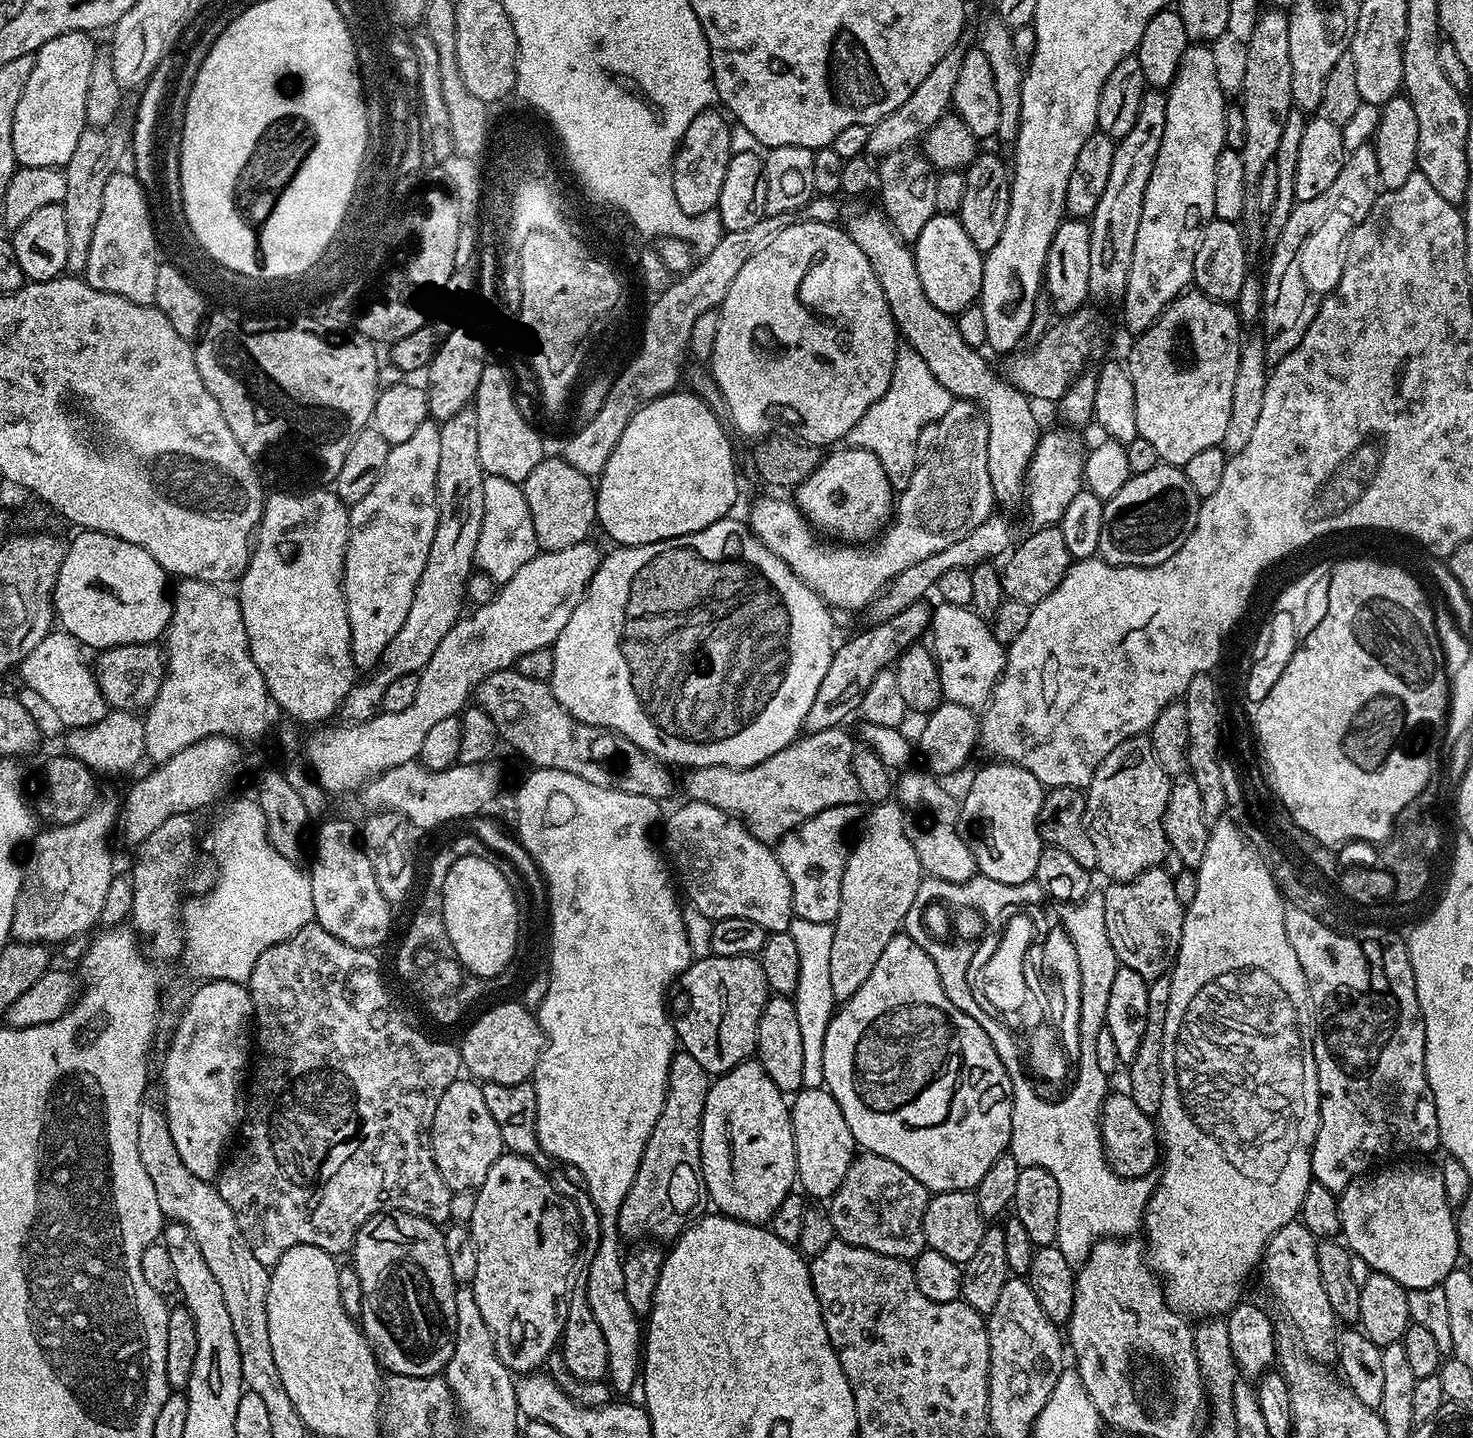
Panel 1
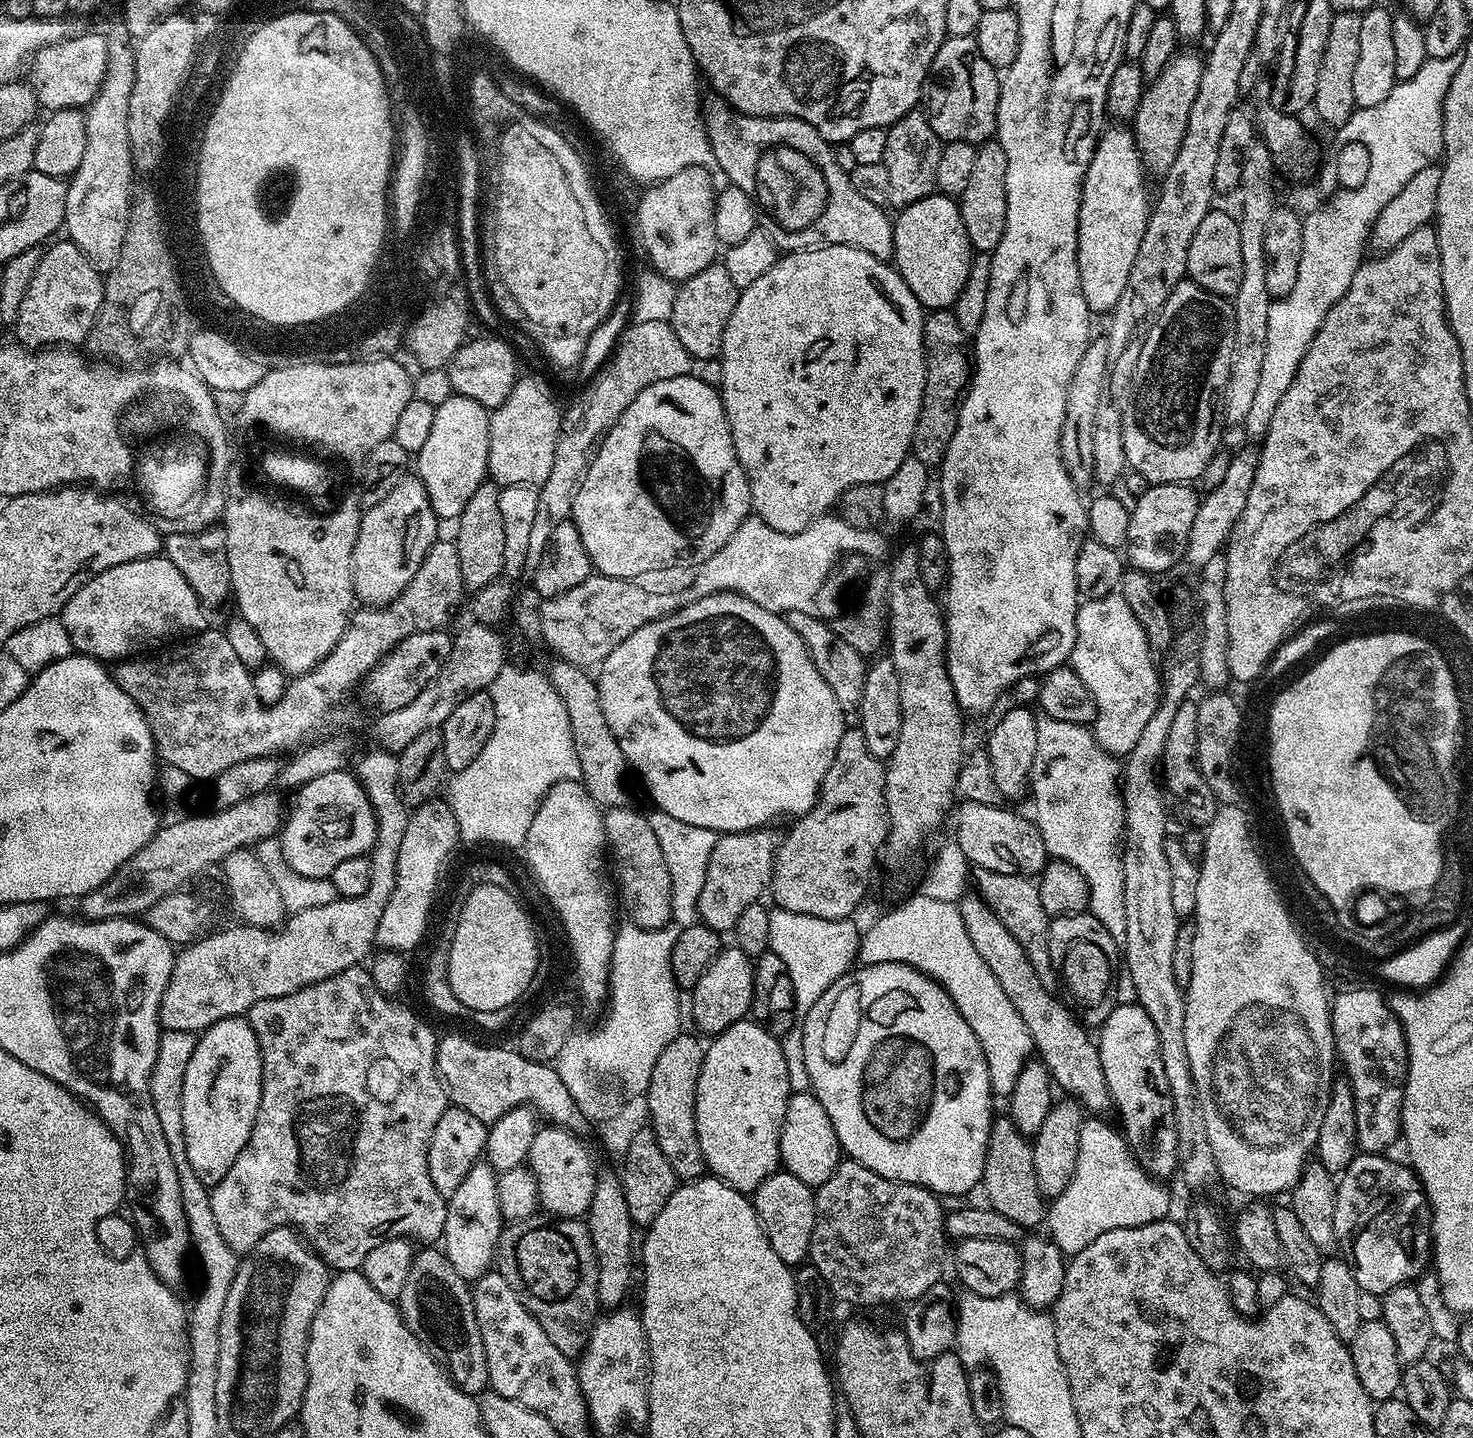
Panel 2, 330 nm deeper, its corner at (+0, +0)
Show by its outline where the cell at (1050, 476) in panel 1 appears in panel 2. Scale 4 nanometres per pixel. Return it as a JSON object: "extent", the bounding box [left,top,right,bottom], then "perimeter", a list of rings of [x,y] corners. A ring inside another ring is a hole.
{"extent":[1060,339,1107,486],"perimeter":[[[1093,339],[1082,354],[1074,378],[1066,390],[1066,414],[1060,430],[1060,457],[1065,470],[1077,486],[1092,484],[1094,477],[1094,414],[1098,411],[1098,397],[1102,391],[1102,374],[1106,374],[1107,339]]]}

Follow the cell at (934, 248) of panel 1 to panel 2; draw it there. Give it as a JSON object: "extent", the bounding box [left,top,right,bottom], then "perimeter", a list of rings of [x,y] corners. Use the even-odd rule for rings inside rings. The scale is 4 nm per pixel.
{"extent":[892,194,974,309],"perimeter":[[[933,194],[899,209],[897,216],[900,217],[895,217],[892,225],[892,260],[896,271],[924,309],[951,309],[958,294],[962,294],[962,286],[966,286],[974,255],[966,226],[962,226],[959,203],[951,196]]]}

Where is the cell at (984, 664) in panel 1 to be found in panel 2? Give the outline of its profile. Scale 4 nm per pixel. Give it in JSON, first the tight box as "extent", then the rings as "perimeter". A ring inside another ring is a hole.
{"extent":[1030,715,1126,942],"perimeter":[[[1037,715],[1038,750],[1030,777],[1030,797],[1036,807],[1034,823],[1042,834],[1049,857],[1070,862],[1082,870],[1090,886],[1088,911],[1118,942],[1126,938],[1126,894],[1124,893],[1124,797],[1122,764],[1098,746],[1085,725],[1058,722]]]}

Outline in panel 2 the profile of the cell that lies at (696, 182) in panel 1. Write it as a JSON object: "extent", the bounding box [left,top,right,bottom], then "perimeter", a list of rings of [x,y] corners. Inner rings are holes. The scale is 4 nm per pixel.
{"extent":[635,166,718,282],"perimeter":[[[690,166],[686,170],[678,170],[678,174],[674,174],[670,178],[661,180],[659,183],[655,183],[652,187],[644,188],[640,197],[640,203],[637,206],[635,228],[639,232],[640,241],[643,244],[647,254],[648,261],[652,263],[652,267],[656,268],[660,274],[667,278],[667,280],[673,282],[683,282],[686,279],[690,279],[692,275],[698,274],[699,271],[706,270],[717,259],[718,256],[718,241],[714,234],[714,206],[716,205],[717,187],[712,183],[710,174],[705,168],[699,168],[698,166]]]}

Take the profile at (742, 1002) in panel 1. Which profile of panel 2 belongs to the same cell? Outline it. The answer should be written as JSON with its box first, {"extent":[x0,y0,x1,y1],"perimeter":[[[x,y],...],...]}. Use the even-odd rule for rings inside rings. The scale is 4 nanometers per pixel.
{"extent":[690,947,754,1034],"perimeter":[[[725,947],[710,962],[710,966],[690,989],[692,996],[692,1020],[707,1034],[724,1032],[752,1011],[754,994],[754,960],[741,948]]]}

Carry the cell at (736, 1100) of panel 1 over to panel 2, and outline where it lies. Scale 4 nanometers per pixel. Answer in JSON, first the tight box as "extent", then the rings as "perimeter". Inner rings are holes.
{"extent":[696,1018,790,1194],"perimeter":[[[751,1018],[739,1020],[724,1032],[715,1033],[704,1049],[702,1070],[696,1091],[696,1129],[707,1171],[732,1188],[751,1194],[780,1164],[780,1131],[788,1105],[790,1089],[786,1078],[784,1045]]]}

